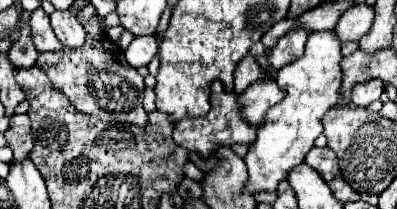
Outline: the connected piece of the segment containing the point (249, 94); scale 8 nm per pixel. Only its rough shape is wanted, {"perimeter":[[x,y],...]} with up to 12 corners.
{"perimeter":[[273,78],[257,80],[241,96],[243,118],[261,124],[285,98]]}

